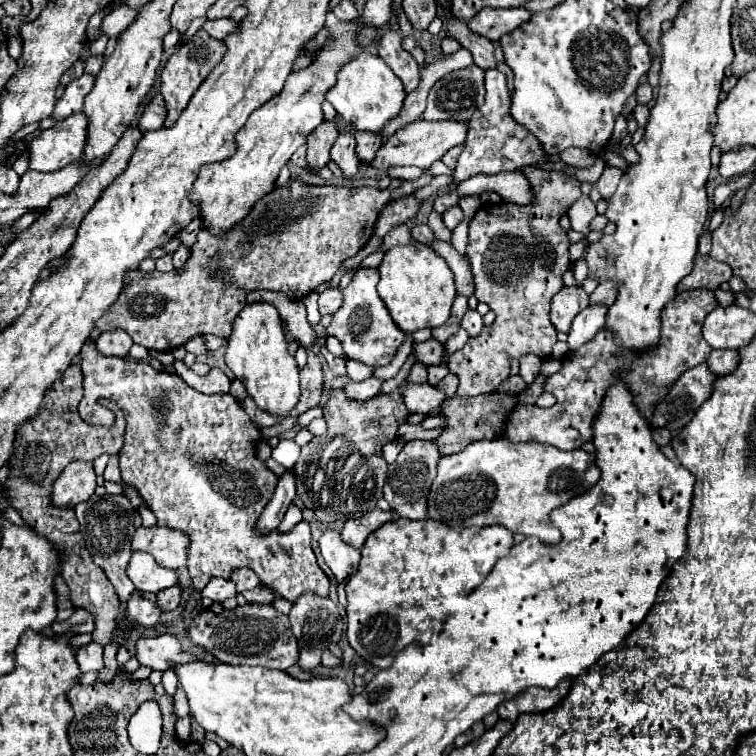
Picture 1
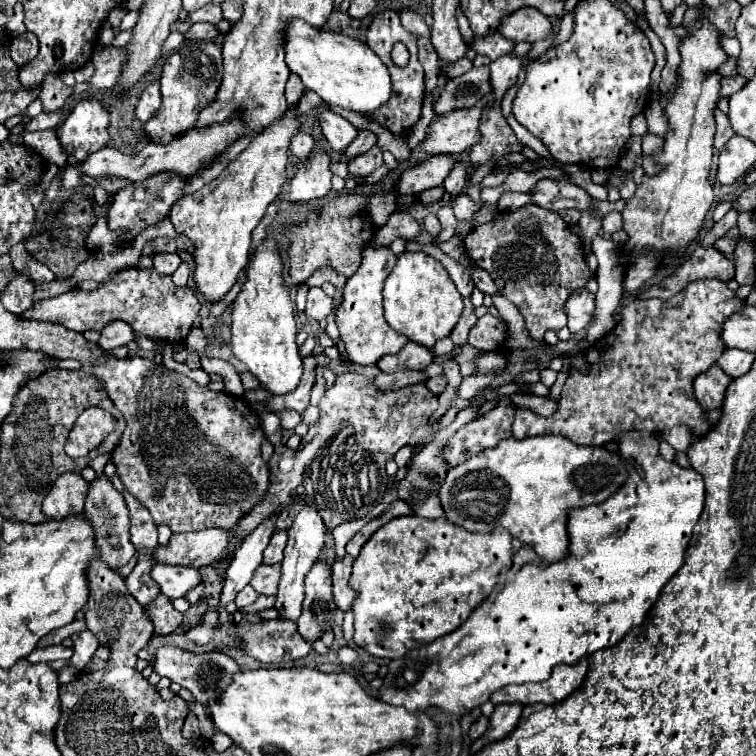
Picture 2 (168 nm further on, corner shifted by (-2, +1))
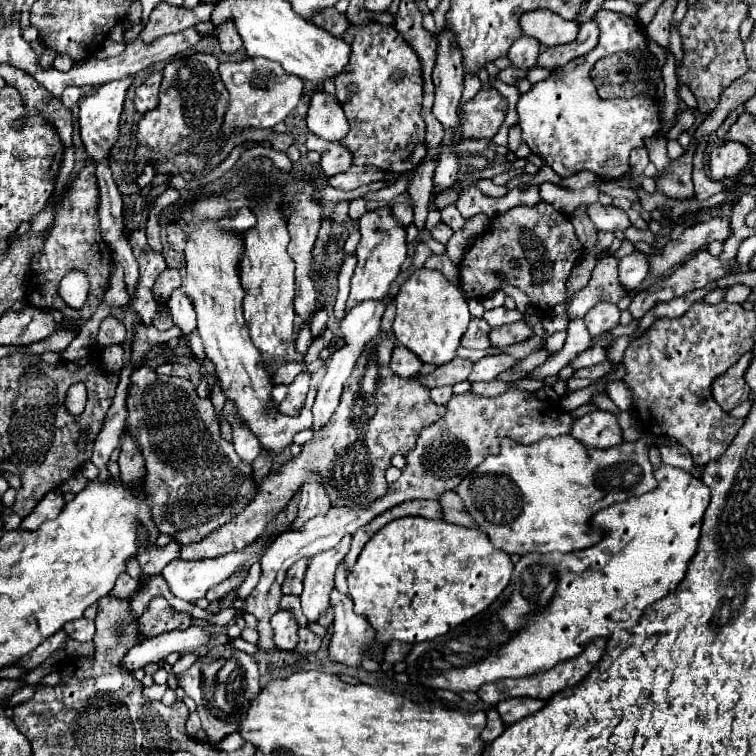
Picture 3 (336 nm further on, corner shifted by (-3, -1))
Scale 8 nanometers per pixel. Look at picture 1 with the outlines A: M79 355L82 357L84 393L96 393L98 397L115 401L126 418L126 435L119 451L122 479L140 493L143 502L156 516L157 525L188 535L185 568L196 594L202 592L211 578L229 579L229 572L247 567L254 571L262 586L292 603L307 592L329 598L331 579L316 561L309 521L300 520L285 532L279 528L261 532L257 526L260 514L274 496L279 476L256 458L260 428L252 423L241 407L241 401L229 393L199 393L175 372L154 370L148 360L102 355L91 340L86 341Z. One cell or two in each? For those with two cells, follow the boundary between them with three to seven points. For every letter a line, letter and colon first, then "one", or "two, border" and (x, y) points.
A: one

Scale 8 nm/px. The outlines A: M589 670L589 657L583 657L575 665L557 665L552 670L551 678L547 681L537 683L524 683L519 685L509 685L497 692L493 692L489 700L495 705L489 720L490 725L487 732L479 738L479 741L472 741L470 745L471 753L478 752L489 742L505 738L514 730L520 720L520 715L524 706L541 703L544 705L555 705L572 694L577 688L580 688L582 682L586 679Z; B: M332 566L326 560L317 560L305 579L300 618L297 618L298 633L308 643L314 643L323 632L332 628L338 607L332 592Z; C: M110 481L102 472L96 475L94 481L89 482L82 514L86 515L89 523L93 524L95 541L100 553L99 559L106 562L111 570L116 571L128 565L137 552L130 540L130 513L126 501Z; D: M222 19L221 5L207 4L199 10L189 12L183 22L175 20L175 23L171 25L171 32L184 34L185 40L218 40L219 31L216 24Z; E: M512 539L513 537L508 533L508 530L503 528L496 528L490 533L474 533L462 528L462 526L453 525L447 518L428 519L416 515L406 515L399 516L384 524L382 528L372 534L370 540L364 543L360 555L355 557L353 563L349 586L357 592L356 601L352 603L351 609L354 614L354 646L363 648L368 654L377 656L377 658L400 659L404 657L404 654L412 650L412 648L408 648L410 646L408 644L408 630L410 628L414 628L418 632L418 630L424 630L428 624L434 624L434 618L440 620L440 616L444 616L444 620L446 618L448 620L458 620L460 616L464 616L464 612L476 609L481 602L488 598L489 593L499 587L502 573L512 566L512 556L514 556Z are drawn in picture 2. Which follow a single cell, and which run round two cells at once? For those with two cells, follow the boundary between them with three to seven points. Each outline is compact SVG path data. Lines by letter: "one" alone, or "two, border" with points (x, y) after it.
A: two, border (495, 705), (519, 702), (523, 706)
B: one
C: one
D: two, border (215, 25), (203, 21), (197, 22), (183, 33)
E: one

